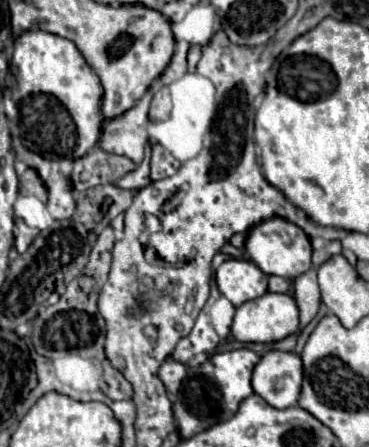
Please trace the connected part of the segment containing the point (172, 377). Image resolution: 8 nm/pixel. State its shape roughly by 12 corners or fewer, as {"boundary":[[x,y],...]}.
{"boundary":[[166,358],[158,376],[170,394],[186,376],[186,366]]}

